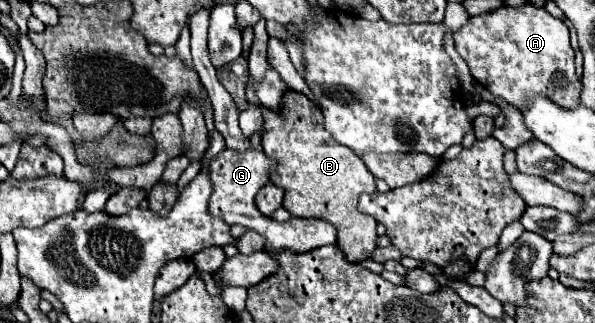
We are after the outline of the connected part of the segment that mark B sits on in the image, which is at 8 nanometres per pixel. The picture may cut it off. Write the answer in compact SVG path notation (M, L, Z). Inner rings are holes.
M288 90L282 100L282 112L272 112L268 108L260 108L264 114L264 132L262 132L262 150L264 154L278 160L278 166L270 172L270 182L284 188L284 208L292 216L300 218L322 218L336 226L338 230L338 248L346 254L350 262L362 262L372 256L372 252L378 248L376 240L376 220L368 214L362 214L358 210L358 198L364 192L376 192L376 180L364 166L364 162L342 144L336 144L328 132L324 132L324 126L320 124L320 110L316 114L316 106L296 90Z

